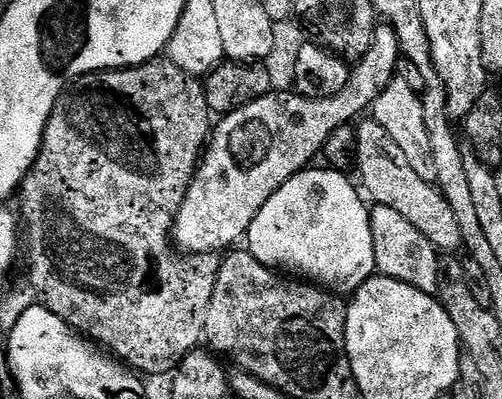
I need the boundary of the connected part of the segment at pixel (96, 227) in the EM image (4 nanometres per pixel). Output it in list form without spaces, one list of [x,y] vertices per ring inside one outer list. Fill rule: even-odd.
[[[153,60],[143,62],[140,66],[125,66],[123,70],[97,70],[94,74],[84,74],[81,78],[75,79],[54,104],[42,136],[40,154],[20,183],[18,214],[22,219],[22,242],[23,245],[24,242],[28,245],[28,278],[32,281],[31,293],[38,299],[39,305],[45,306],[55,316],[61,317],[77,334],[99,344],[125,366],[141,375],[164,373],[167,375],[175,371],[180,361],[197,349],[204,338],[206,312],[220,271],[221,255],[214,253],[181,256],[176,253],[177,255],[172,254],[168,258],[167,250],[168,242],[170,246],[170,239],[174,234],[176,214],[182,208],[188,185],[192,183],[192,177],[196,174],[198,159],[213,129],[214,118],[206,104],[203,85],[193,75],[182,73],[174,63],[167,60]]]

